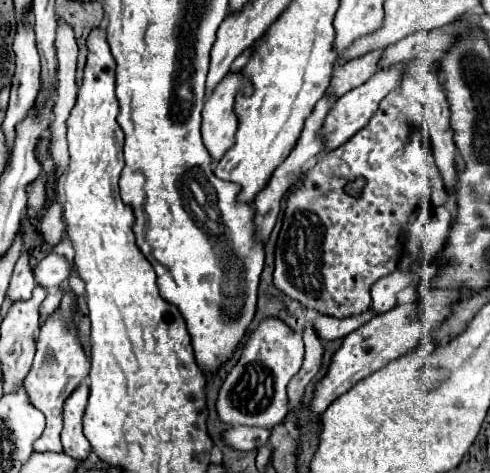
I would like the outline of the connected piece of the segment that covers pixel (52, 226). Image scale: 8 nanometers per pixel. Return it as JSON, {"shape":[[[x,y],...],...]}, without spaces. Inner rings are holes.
{"shape":[[[60,201],[52,203],[46,213],[44,213],[44,221],[38,223],[38,231],[44,235],[44,239],[50,243],[50,245],[58,245],[64,237],[64,221],[62,221],[62,205]]]}

